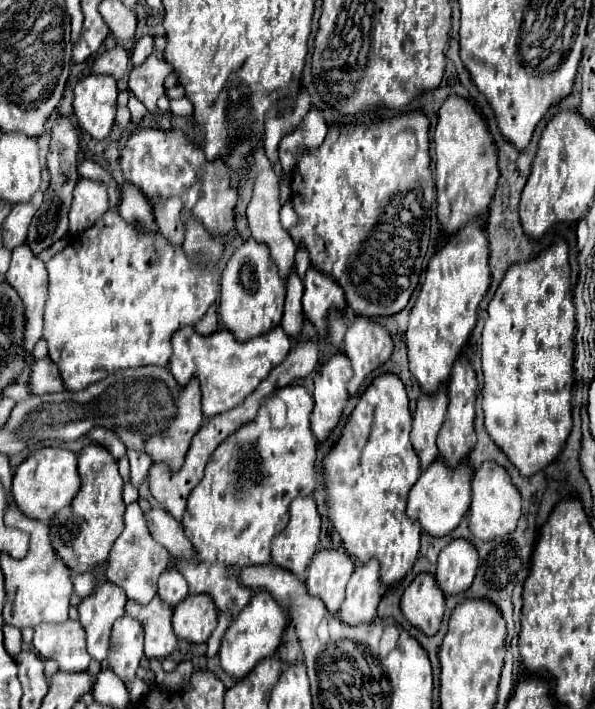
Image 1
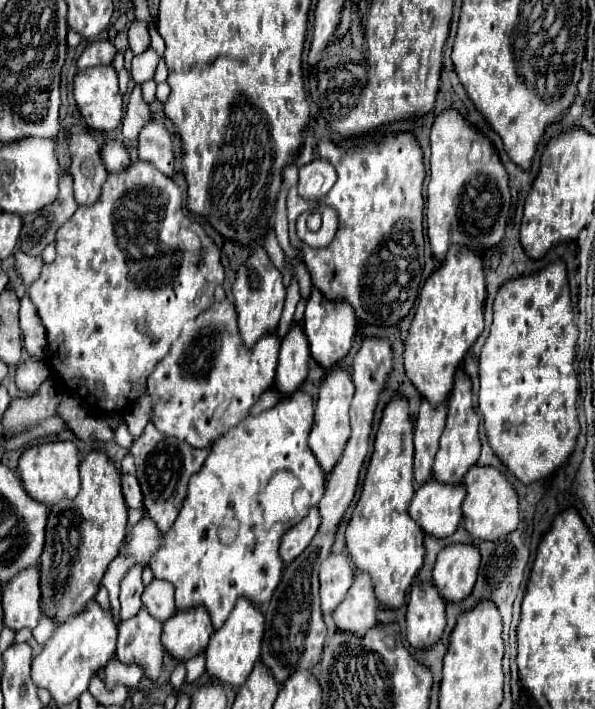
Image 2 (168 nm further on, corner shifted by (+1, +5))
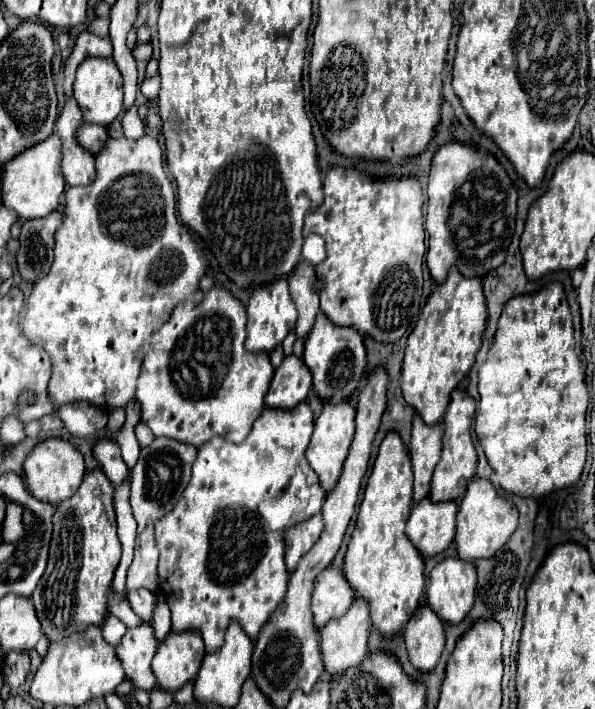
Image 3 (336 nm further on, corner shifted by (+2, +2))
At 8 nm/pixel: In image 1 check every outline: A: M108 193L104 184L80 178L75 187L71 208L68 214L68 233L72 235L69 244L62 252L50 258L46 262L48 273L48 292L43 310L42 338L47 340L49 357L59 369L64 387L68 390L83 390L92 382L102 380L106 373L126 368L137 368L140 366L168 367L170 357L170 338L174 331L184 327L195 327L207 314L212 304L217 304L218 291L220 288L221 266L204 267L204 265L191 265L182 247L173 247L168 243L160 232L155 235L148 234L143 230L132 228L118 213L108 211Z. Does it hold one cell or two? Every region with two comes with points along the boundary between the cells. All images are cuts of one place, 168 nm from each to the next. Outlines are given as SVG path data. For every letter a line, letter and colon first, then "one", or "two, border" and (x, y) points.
A: two, border (108, 211), (93, 225), (72, 236)

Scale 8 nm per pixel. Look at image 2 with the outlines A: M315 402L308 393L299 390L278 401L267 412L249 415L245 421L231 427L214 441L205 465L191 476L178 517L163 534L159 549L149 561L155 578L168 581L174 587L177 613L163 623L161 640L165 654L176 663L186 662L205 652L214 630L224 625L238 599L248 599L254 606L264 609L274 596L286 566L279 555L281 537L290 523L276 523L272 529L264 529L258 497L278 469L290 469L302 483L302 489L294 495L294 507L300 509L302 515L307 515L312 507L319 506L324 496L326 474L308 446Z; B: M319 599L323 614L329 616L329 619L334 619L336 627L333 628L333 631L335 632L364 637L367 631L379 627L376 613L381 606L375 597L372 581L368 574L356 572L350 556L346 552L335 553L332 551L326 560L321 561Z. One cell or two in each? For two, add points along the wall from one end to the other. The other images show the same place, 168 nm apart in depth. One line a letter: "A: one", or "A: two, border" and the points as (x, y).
A: two, border (177, 612), (201, 605), (207, 611), (210, 624), (214, 629)
B: two, border (356, 572), (347, 593), (329, 616)

